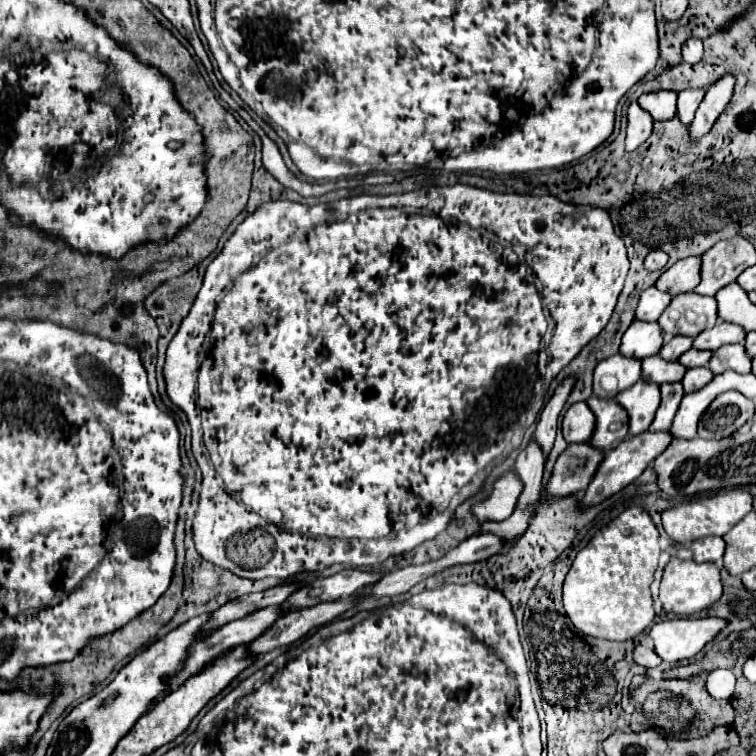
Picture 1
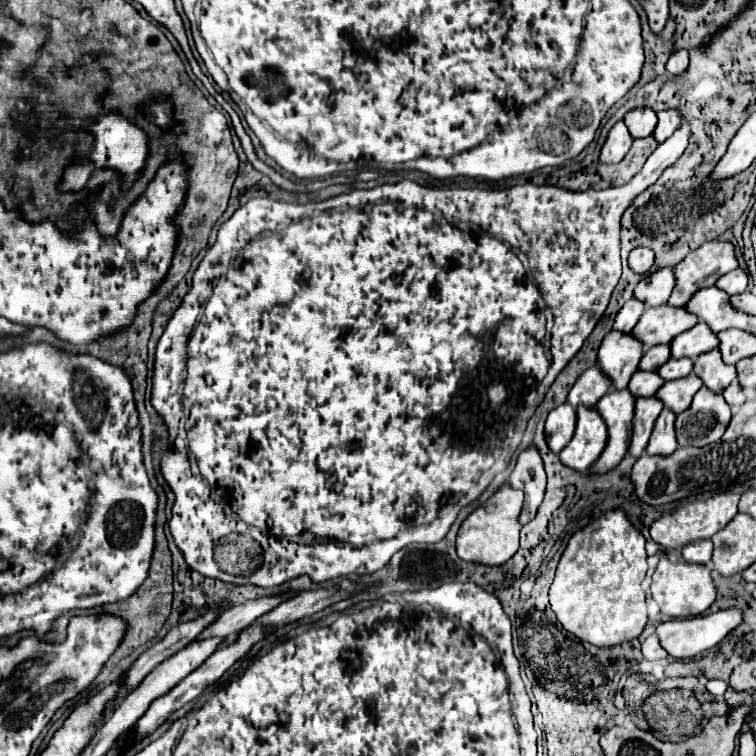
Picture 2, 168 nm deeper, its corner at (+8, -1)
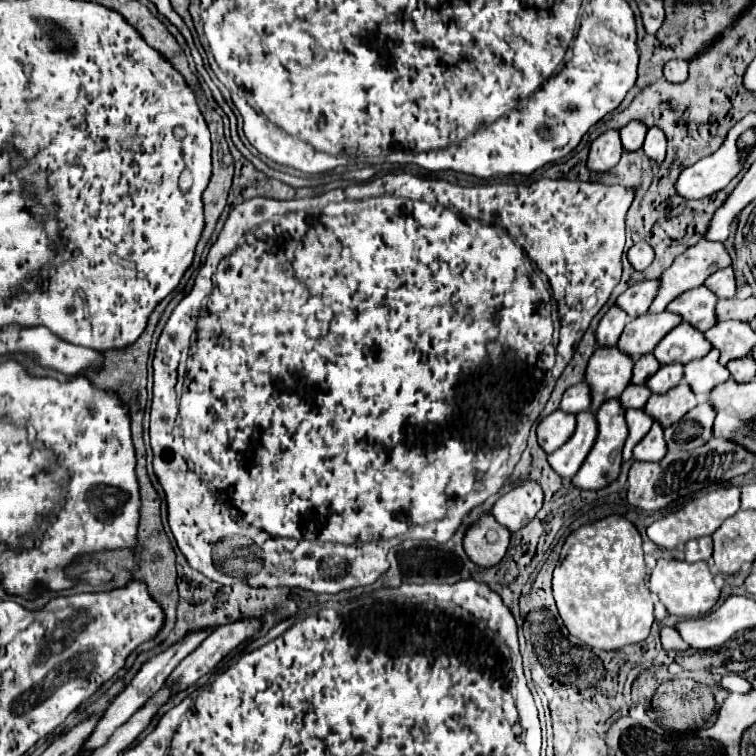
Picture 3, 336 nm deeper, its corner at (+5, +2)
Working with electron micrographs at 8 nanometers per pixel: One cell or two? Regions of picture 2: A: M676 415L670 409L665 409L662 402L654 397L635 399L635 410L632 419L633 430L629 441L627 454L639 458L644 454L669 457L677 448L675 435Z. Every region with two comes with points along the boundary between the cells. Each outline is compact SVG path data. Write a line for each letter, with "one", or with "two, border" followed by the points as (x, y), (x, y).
A: two, border (663, 408), (653, 423), (645, 451)

